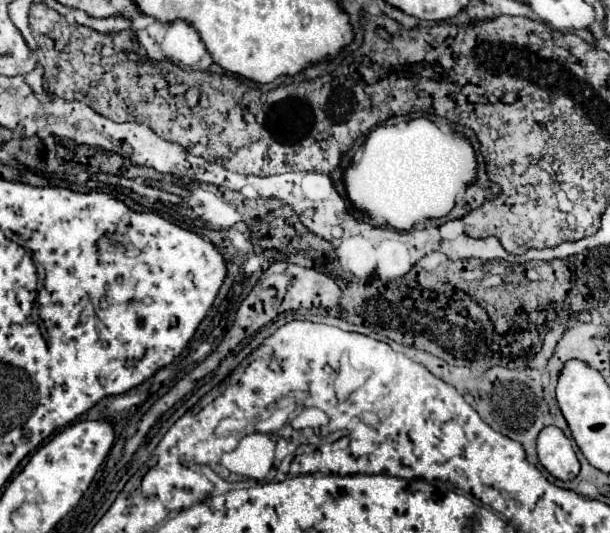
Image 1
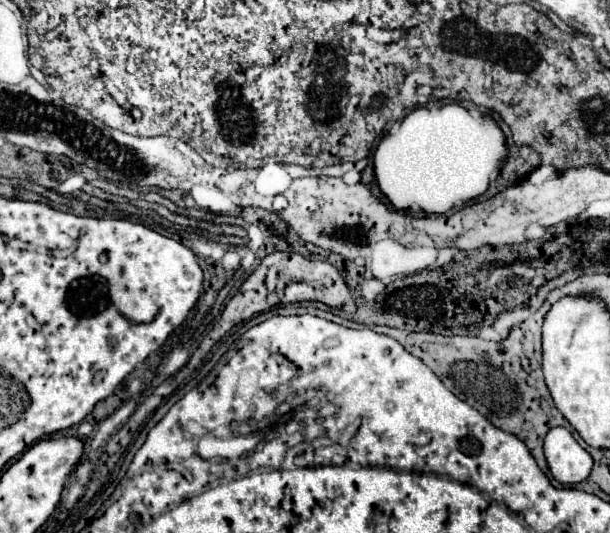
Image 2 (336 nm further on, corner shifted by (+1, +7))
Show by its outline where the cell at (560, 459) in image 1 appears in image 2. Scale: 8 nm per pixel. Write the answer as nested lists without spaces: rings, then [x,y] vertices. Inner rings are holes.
[[[555,427],[547,433],[545,457],[553,477],[563,485],[585,481],[593,467],[593,457],[565,427]]]

